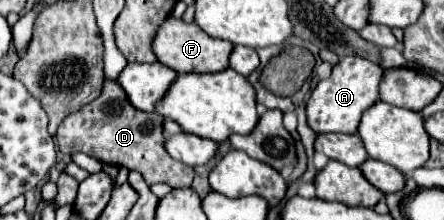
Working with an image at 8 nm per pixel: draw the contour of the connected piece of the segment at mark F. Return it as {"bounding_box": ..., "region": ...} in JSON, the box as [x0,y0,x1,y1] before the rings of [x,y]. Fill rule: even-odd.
{"bounding_box":[153,17,233,73],"region":[[[171,17],[157,31],[153,39],[153,51],[159,63],[171,67],[177,73],[219,73],[229,69],[229,55],[233,53],[233,43],[213,39],[197,23],[185,23]]]}

